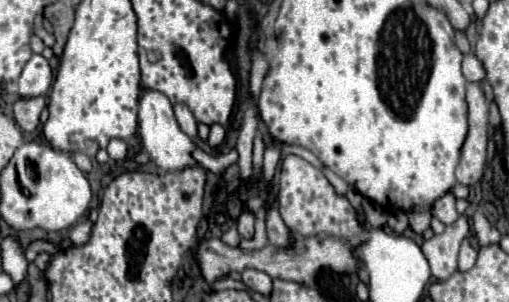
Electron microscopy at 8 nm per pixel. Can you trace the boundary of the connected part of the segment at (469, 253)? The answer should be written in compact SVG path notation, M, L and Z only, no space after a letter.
M464 240L462 248L460 248L460 256L458 256L458 270L460 272L470 270L476 264L476 256L478 256L478 252L468 244L468 240Z

